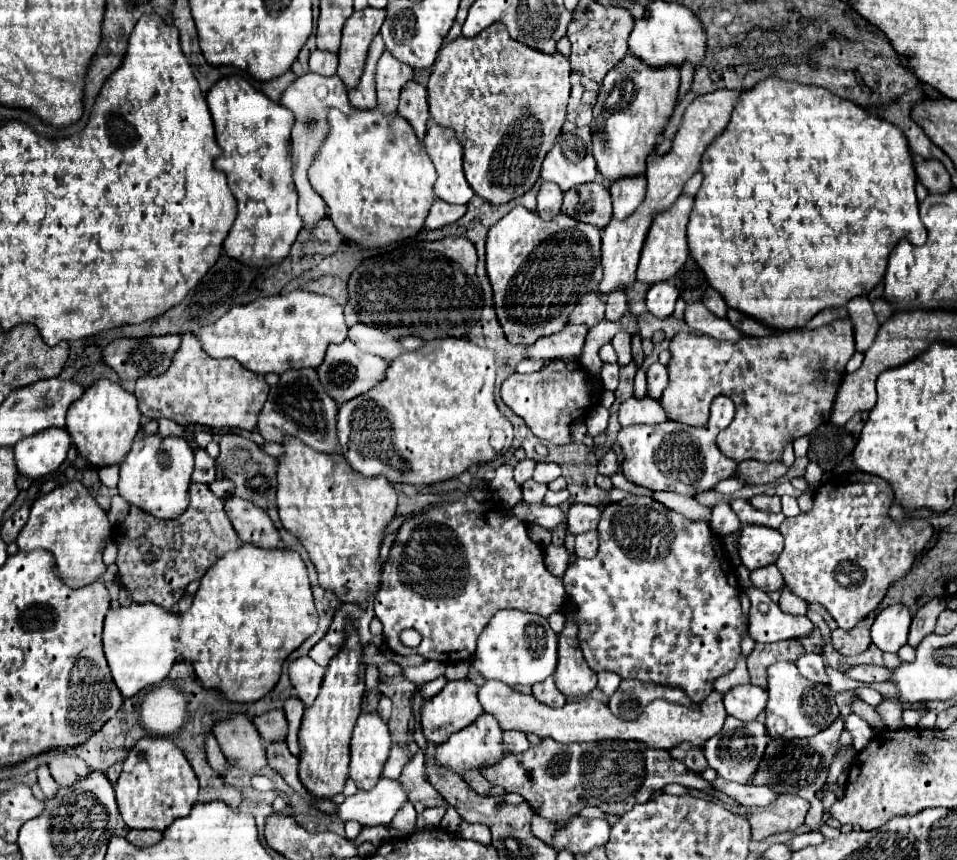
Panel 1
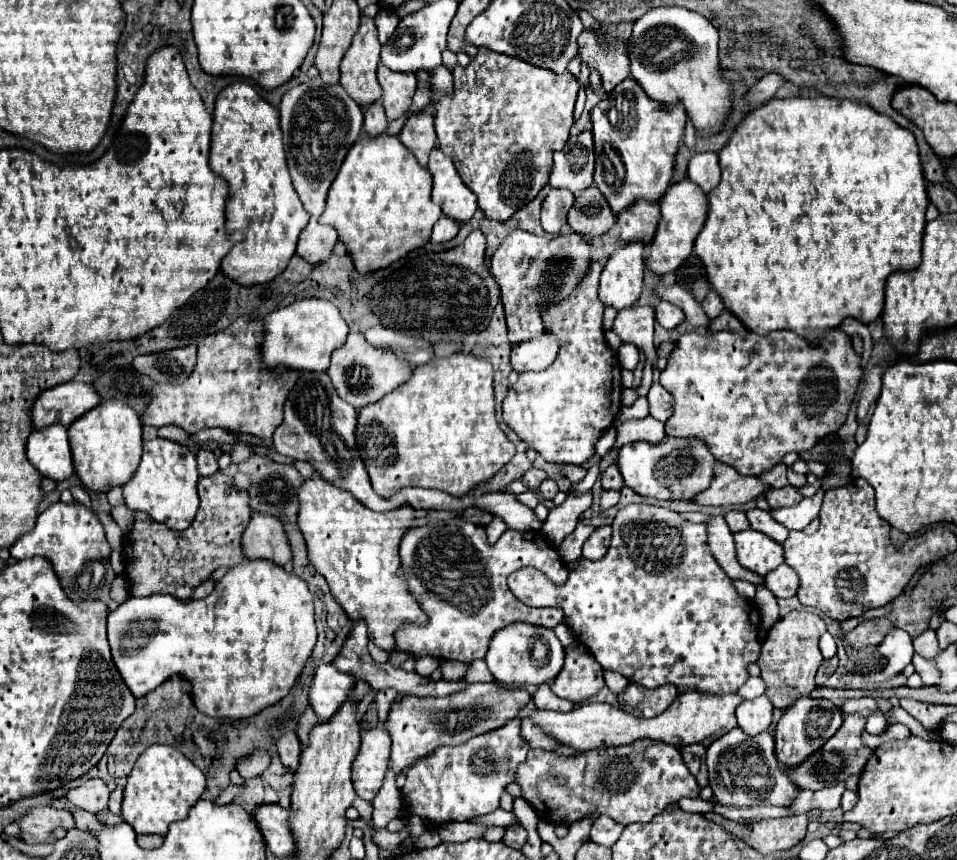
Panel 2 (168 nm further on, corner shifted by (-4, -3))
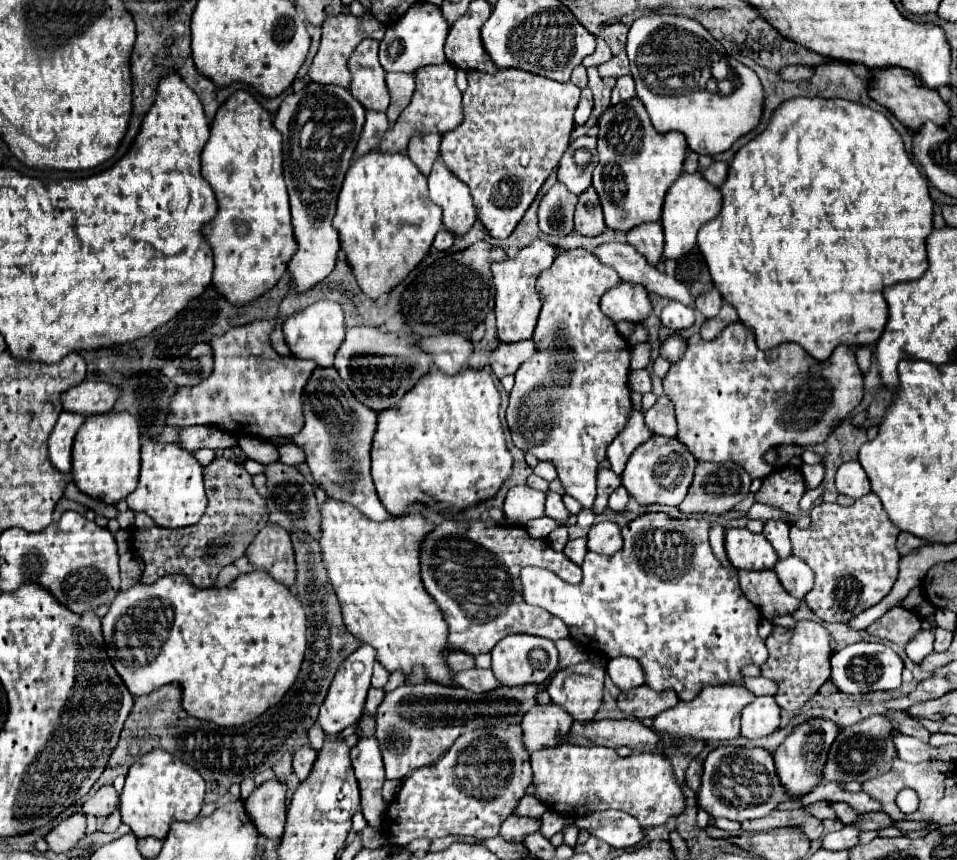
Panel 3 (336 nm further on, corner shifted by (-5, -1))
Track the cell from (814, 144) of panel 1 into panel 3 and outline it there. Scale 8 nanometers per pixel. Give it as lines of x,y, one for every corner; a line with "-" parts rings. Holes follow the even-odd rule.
794,98
786,100
776,112
768,128
742,146
730,166
726,182
720,186
724,196
722,212
706,222
698,232
698,246
708,264
712,282
716,290
724,296
728,304
732,304
740,316
740,320
750,326
756,334
756,342
760,350
770,350
782,342
800,344
812,358
826,360
832,350
840,344
858,348
876,344
884,332
888,306
884,300
884,288
894,286
898,282
918,280
928,270
926,258
926,236
932,232
932,198
928,192
928,182
922,176
920,168
912,162
908,152
904,150
904,142
900,134
894,130
890,120
864,104
848,102
848,100
824,100
824,98

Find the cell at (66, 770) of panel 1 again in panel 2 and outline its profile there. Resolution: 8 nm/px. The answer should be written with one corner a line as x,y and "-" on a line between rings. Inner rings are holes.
87,778
77,788
67,790
67,800
77,808
83,808
83,810
87,810
91,814
97,814
99,810
107,808
109,790
107,790
103,780

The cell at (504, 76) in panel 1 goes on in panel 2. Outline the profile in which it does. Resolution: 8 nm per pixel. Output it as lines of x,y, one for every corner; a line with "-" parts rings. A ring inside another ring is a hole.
477,48
477,54
475,58
471,58
469,66
461,66
457,64
453,68
453,92
451,94
441,94
437,104
435,104
435,132
437,132
437,140
439,140
439,148
453,158
455,162
455,168
461,176
461,180
477,194
477,204
479,208
483,210
483,214
489,218
489,220
497,220
497,222
503,222
507,220
509,216
513,216
519,208
523,208
525,204
529,204
537,194
539,190
549,182
549,170
553,166
553,152
555,150
561,150
569,138
569,128
573,126
573,106
575,106
575,100
577,100
577,90
579,90
579,84
575,80
573,74
569,72
563,72
563,74
555,74
553,70
543,70
539,66
531,66
529,62
523,62
521,58
511,58
507,54
495,54
493,50
483,50
483,48

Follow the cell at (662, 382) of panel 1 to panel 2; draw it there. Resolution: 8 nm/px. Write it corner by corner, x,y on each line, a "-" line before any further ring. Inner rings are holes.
655,382
651,386
647,398
649,398
649,406
651,406
651,416
665,422
671,416
671,410
673,410
671,394
659,382

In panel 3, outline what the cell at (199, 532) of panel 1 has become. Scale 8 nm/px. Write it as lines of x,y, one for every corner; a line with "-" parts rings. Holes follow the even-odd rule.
222,456
214,458
204,468
204,486
208,496
208,508
198,524
186,528
160,528
150,516
138,512
132,530
132,548
144,560
142,582
152,584
154,580
170,574
182,572
198,588
210,588
216,582
216,568
232,564
236,558
244,556
246,548
252,544
256,532
268,522
268,508
264,498
252,486
252,476
244,472
234,460

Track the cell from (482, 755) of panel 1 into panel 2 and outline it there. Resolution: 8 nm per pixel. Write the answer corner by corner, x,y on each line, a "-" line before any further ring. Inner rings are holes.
513,718
505,726
475,736
459,746
439,746
427,758
419,758
413,766
397,776
397,786
405,792
405,812
425,818
429,824
463,822
481,814
489,814
499,808
499,798
509,782
517,764
525,760
529,752
527,742
519,734
519,718

